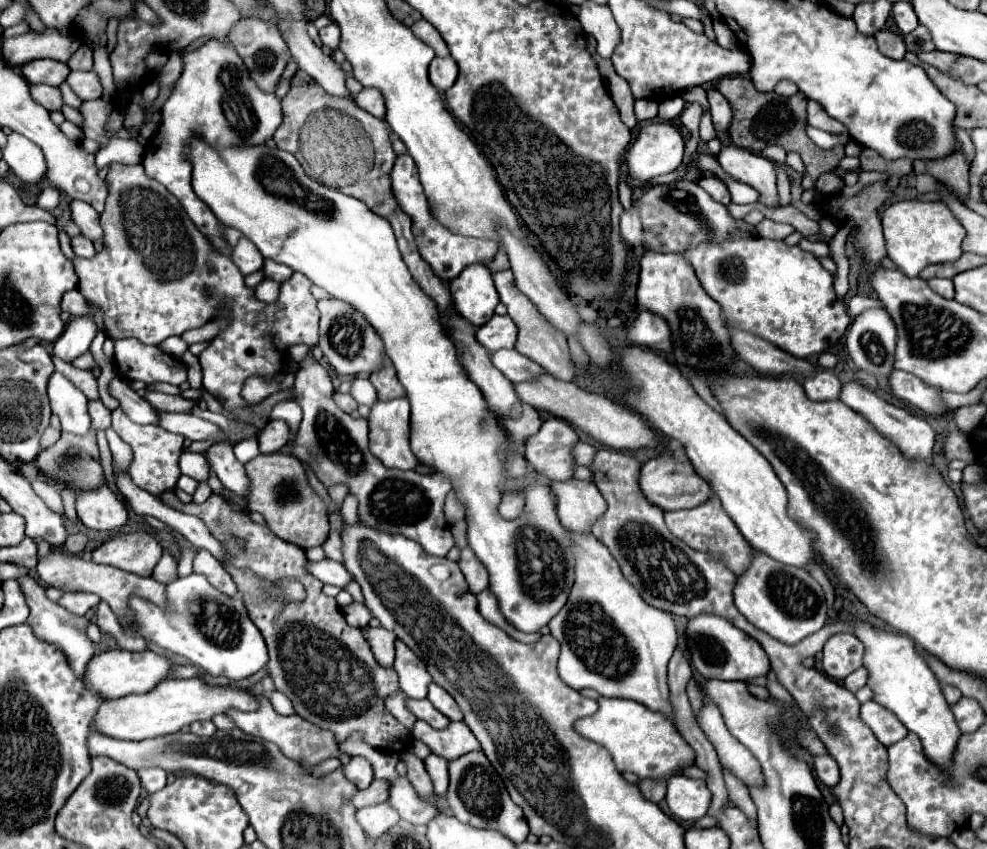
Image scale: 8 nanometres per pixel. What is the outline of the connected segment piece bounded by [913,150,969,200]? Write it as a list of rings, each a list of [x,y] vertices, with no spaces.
[[[961,150],[941,162],[915,160],[913,170],[915,174],[931,174],[935,180],[949,186],[959,196],[959,200],[965,200],[969,196],[969,162],[965,160]]]

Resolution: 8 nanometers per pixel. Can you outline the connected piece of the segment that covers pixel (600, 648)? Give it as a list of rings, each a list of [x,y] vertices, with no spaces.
[[[571,532],[571,538],[575,542],[575,556],[577,556],[575,584],[573,584],[567,604],[549,622],[551,636],[557,638],[561,644],[561,656],[559,656],[561,680],[573,686],[575,690],[595,688],[597,692],[609,698],[637,700],[651,710],[665,712],[671,718],[673,714],[671,714],[671,706],[667,700],[669,698],[667,664],[677,646],[677,632],[675,632],[671,614],[649,606],[641,598],[639,590],[635,590],[635,586],[627,582],[615,558],[597,538],[593,538],[591,534],[575,534],[575,532]]]

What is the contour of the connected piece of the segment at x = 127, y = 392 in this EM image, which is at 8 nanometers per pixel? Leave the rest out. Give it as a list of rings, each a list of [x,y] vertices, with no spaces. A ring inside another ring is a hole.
[[[115,376],[109,384],[109,394],[113,398],[119,400],[121,410],[137,424],[157,424],[159,412],[145,400],[141,398],[135,390],[131,390],[127,386],[127,382],[123,382],[123,378]]]

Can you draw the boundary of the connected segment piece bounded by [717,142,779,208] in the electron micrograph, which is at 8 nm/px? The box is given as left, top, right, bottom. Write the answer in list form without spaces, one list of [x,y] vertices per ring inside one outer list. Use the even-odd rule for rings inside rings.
[[[733,142],[723,144],[721,152],[717,154],[721,168],[737,182],[745,182],[759,192],[759,204],[767,208],[779,206],[777,194],[777,172],[775,164],[761,154],[743,150]]]

